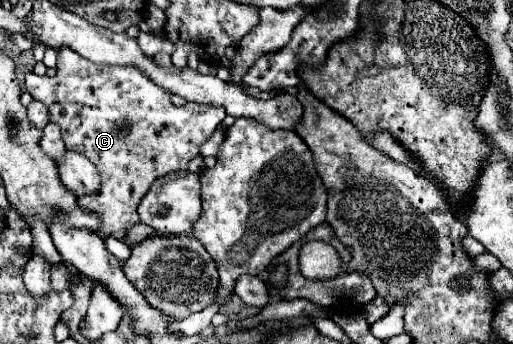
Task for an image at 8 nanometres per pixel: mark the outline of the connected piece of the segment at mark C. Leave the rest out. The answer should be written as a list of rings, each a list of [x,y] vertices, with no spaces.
[[[70,48],[58,52],[58,74],[54,78],[36,76],[34,72],[26,74],[26,92],[34,100],[40,100],[48,106],[52,114],[50,120],[60,124],[62,128],[62,140],[66,148],[84,154],[88,160],[92,160],[92,164],[96,164],[100,172],[100,192],[92,196],[80,196],[78,204],[100,214],[102,236],[112,236],[140,222],[136,208],[144,194],[150,190],[152,182],[170,172],[186,170],[188,162],[198,154],[198,146],[202,146],[206,138],[226,118],[224,108],[208,104],[186,102],[184,106],[176,108],[170,102],[170,92],[150,82],[140,70],[126,66],[94,64],[90,60],[84,60]]]

